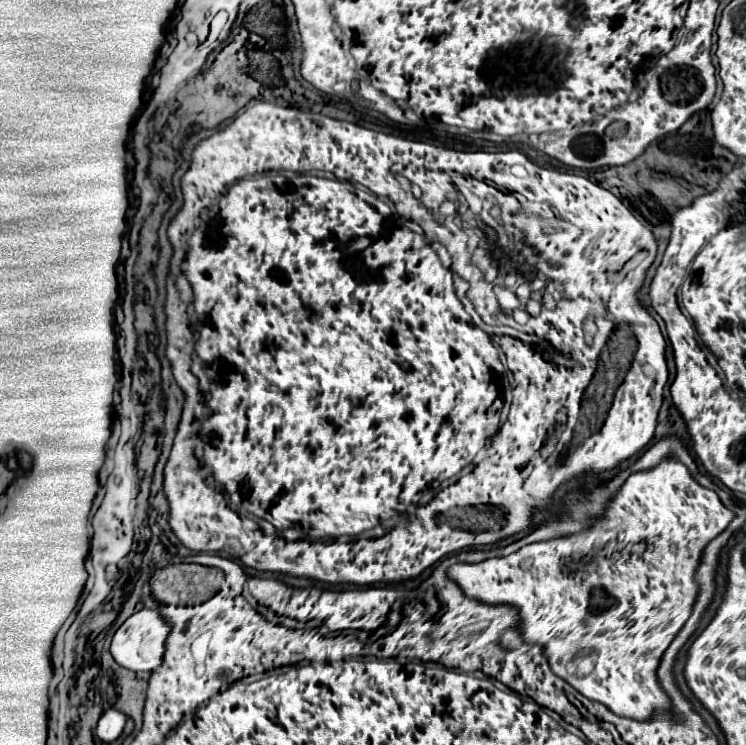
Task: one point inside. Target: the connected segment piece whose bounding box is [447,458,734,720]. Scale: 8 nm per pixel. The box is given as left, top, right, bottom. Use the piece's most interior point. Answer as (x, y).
(605, 633)

